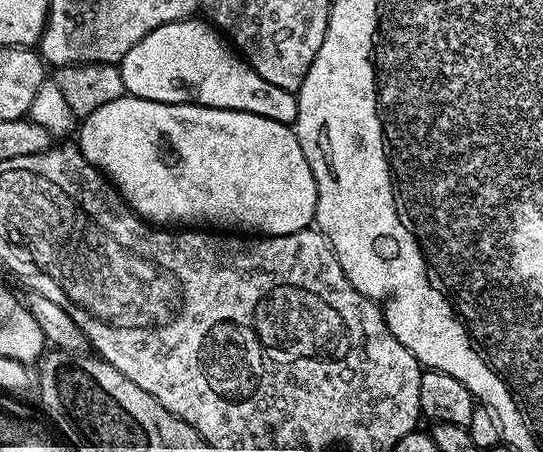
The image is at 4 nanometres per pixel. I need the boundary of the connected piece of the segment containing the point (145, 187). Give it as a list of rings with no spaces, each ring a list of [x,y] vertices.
[[[115,96],[111,101],[94,107],[91,113],[78,123],[78,134],[77,145],[85,156],[85,160],[89,160],[89,164],[95,167],[119,191],[120,198],[148,223],[158,224],[163,228],[210,228],[215,232],[242,232],[247,236],[276,238],[298,230],[306,230],[315,222],[315,205],[319,199],[317,184],[313,172],[305,160],[305,152],[301,152],[301,144],[297,140],[294,129],[288,123],[269,120],[265,116],[257,116],[240,110],[218,110],[208,106],[154,102],[144,98]]]

